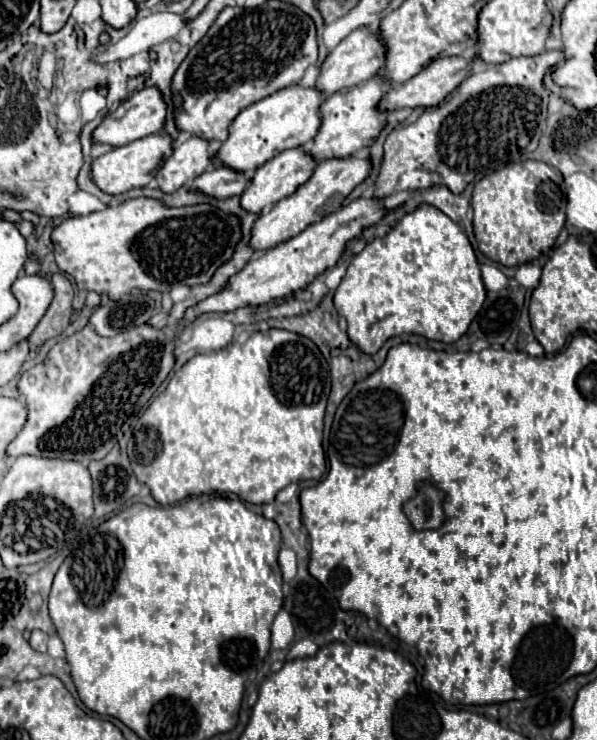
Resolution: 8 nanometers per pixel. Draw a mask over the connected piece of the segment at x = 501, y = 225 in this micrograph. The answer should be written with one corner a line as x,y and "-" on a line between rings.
538,160
508,164
476,182
471,198
478,248
504,266
520,266
546,254
566,222
566,192
562,174

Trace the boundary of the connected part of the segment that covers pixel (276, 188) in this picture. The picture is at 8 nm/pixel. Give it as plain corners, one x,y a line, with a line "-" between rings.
302,148
284,150
276,158
272,158
270,162
266,162
264,166
260,166
254,172
254,176
248,182
248,188
240,196
240,206
246,212
252,212
252,214
260,216
262,212
268,212
282,198
294,194
296,188
302,186
312,176
312,170
314,170
314,160
310,158
310,154
306,150
302,150

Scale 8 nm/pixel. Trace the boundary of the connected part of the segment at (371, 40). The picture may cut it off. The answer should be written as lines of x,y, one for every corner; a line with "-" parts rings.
356,28
326,56
326,60
320,66
320,76
314,88
322,92
324,96
330,96
334,92
342,92
342,90
360,86
368,82
370,78
374,78
384,68
384,62
386,62
386,50
384,50
380,36
372,34
368,28

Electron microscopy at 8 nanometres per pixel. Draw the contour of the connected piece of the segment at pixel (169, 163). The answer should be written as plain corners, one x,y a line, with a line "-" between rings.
181,132
173,140
172,156
160,166
154,180
164,194
172,194
182,186
188,186
196,176
200,176
210,164
212,154
208,152
210,142

